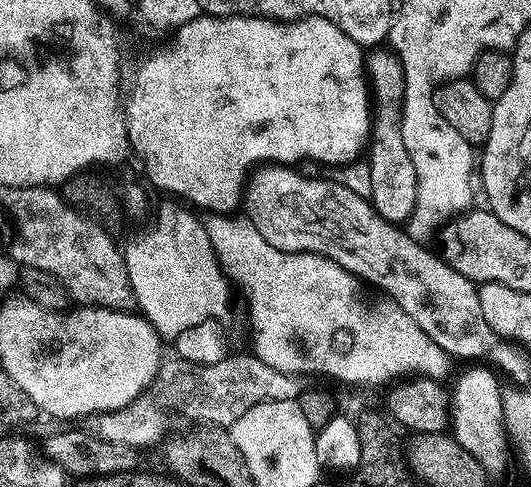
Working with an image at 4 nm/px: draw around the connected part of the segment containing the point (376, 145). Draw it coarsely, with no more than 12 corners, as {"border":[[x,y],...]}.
{"border":[[366,57],[373,119],[370,202],[410,221],[417,170],[403,137],[403,63]]}

